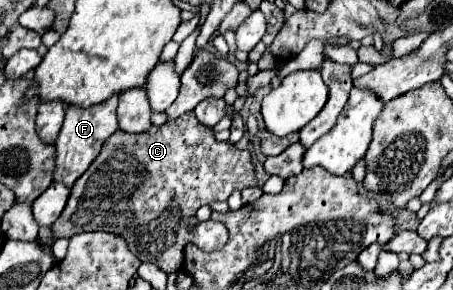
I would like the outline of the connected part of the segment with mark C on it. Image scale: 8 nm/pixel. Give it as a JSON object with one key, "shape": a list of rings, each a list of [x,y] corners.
{"shape":[[[184,113],[180,119],[168,119],[160,127],[150,127],[144,133],[124,133],[116,131],[102,145],[100,155],[88,167],[88,173],[76,181],[72,187],[70,199],[58,217],[56,225],[52,225],[56,237],[72,237],[82,231],[106,231],[118,237],[124,237],[130,251],[140,259],[158,265],[160,269],[178,271],[184,261],[184,247],[188,243],[198,245],[204,251],[220,249],[224,241],[228,241],[228,231],[218,221],[198,223],[194,231],[188,231],[186,221],[192,217],[202,205],[210,205],[212,201],[226,201],[234,189],[246,189],[256,185],[254,165],[248,151],[236,149],[228,141],[216,141],[212,129],[200,125],[194,113]]]}

